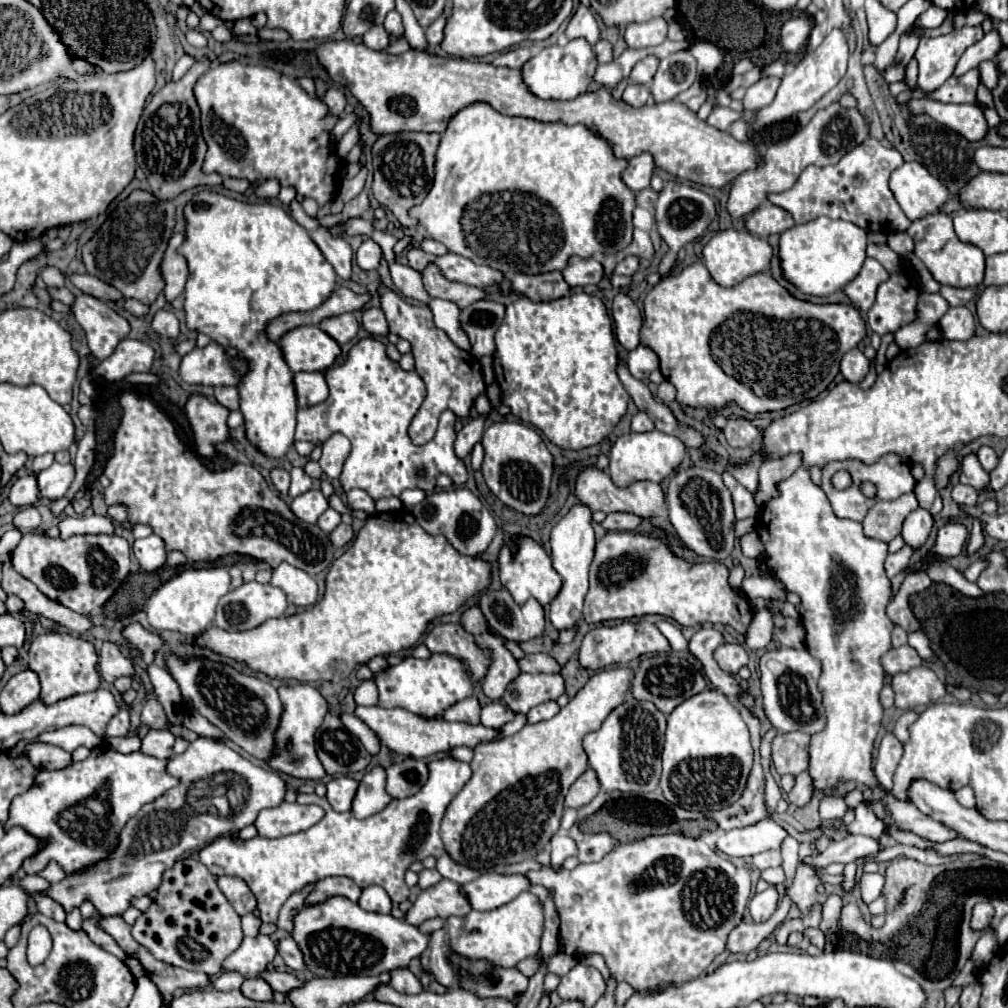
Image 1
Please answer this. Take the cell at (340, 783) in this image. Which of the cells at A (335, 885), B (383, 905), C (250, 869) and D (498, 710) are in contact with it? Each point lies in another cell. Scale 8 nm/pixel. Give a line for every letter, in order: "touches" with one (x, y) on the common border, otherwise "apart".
A: apart
B: apart
C: touches (333, 808)
D: apart

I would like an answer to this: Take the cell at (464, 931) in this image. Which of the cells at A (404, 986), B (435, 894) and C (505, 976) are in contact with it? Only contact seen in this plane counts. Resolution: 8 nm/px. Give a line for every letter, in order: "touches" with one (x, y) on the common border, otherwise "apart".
A: apart
B: touches (459, 916)
C: touches (481, 959)

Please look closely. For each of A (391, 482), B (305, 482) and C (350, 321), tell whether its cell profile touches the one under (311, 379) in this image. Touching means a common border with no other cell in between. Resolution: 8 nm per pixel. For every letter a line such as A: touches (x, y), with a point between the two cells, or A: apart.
A: touches (322, 400)
B: apart
C: apart

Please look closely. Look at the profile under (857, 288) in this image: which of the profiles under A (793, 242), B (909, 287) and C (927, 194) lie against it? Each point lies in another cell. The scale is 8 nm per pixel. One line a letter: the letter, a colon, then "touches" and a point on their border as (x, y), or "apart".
A: touches (855, 275)
B: touches (875, 294)
C: apart

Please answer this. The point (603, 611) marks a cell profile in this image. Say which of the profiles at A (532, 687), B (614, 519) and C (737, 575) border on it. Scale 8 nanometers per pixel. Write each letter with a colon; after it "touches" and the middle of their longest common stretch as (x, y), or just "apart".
A: apart
B: touches (622, 531)
C: touches (729, 583)

